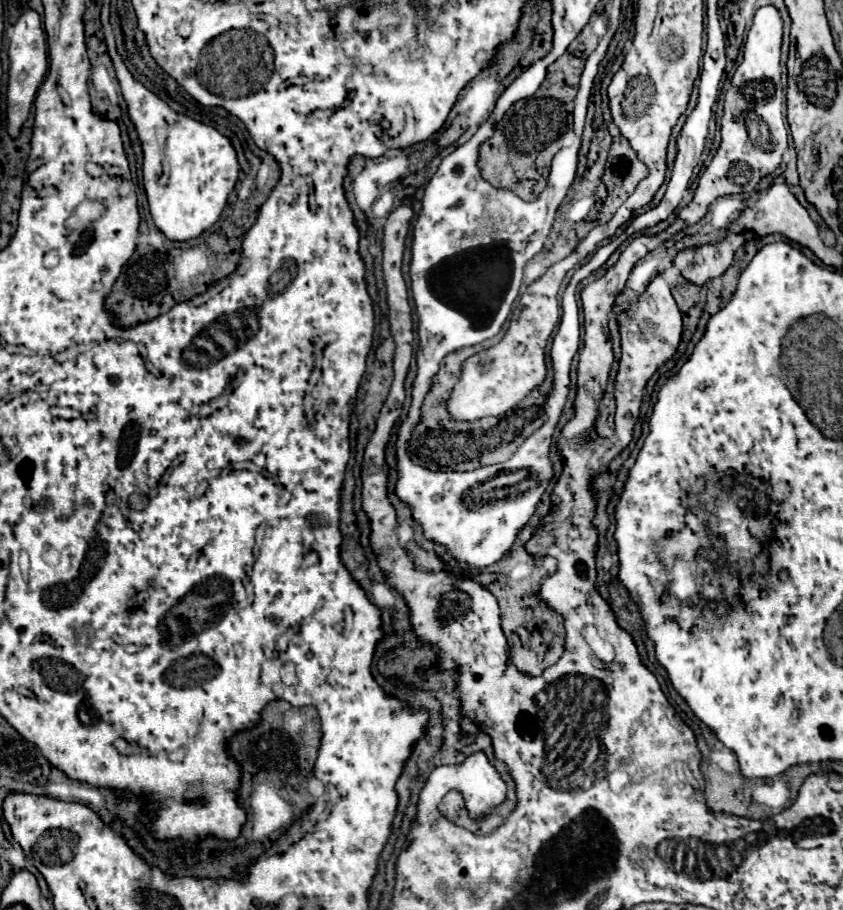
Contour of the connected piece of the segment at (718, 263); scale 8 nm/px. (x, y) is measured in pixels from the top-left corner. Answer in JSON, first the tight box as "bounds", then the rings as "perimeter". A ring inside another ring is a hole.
{"bounds":[672,207,752,285],"perimeter":[[[752,207],[740,213],[720,243],[684,249],[674,257],[672,263],[688,281],[704,285],[708,279],[720,277],[730,267],[734,251],[748,239],[752,239]]]}

